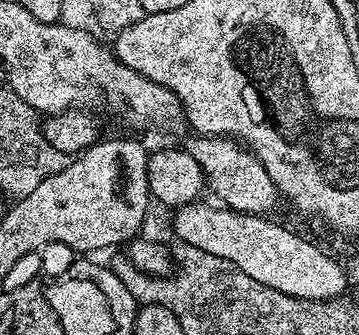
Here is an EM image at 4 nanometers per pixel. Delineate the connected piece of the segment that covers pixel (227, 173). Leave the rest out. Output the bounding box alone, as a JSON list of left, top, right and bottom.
[191,136,278,215]

